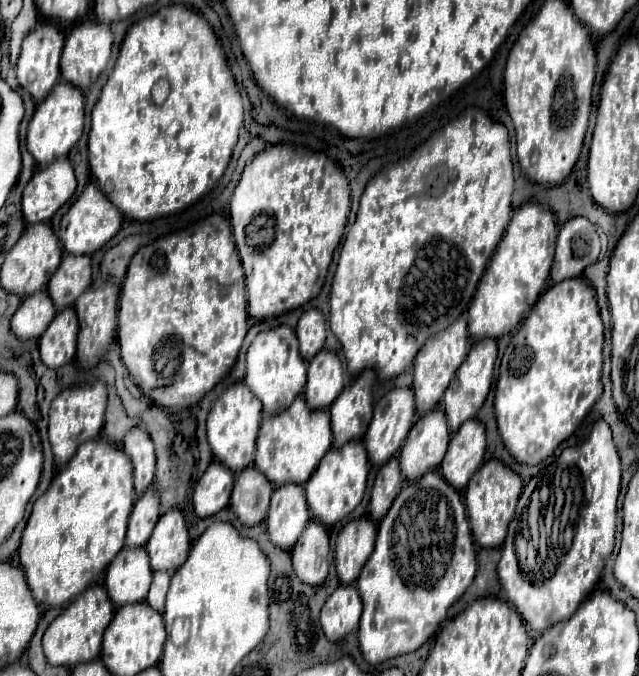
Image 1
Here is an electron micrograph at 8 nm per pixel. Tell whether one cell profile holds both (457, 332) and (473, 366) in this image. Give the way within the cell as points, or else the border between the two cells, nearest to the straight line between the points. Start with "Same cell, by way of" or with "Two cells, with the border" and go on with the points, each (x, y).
Two cells, with the border (441, 406), (442, 397), (449, 387), (451, 380), (456, 376), (457, 370), (468, 356), (473, 342)

